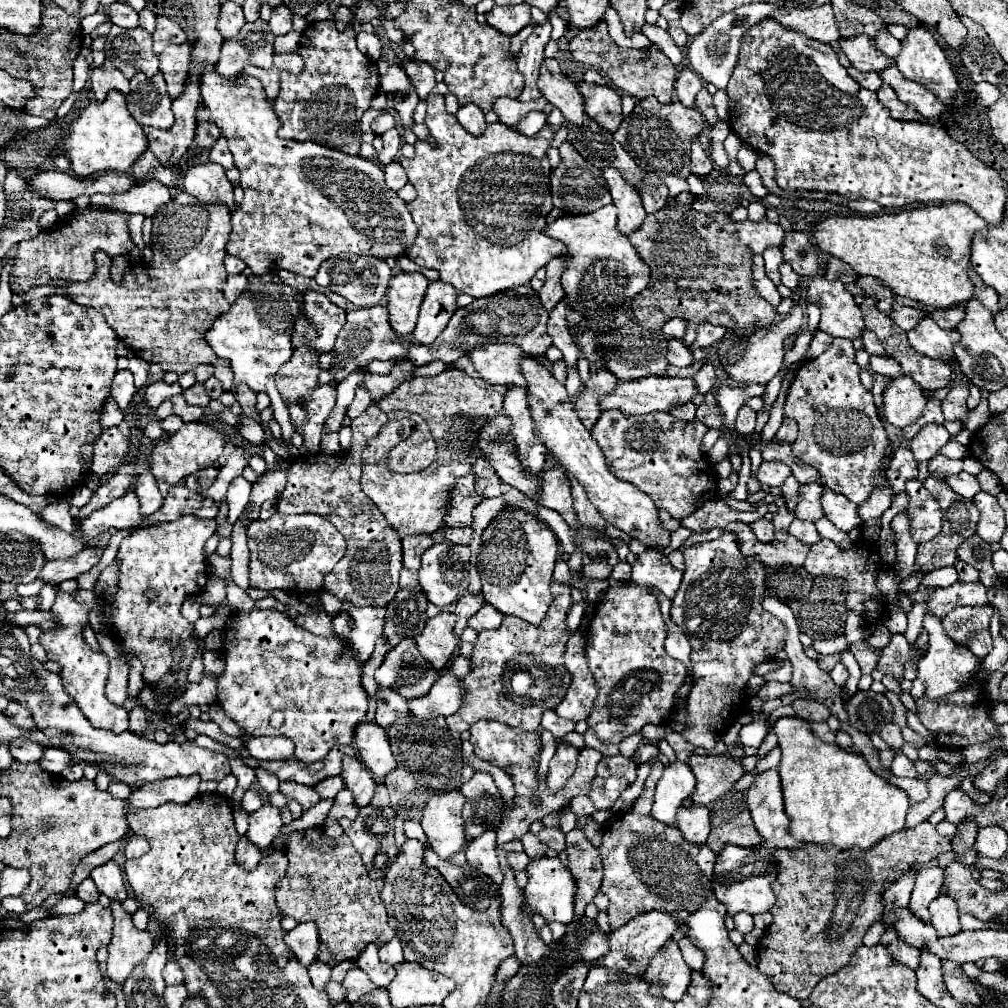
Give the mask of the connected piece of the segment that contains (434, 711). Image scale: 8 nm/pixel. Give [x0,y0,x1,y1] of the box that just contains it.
[409,673,463,719]

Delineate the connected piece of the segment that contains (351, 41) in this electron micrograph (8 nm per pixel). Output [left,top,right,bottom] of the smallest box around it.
[273,21,377,155]

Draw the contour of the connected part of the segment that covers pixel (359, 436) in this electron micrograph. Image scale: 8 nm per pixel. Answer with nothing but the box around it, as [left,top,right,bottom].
[277,403,401,607]

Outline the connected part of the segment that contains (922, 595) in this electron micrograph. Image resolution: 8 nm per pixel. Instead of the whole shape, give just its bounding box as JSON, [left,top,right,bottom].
[909,581,987,617]

